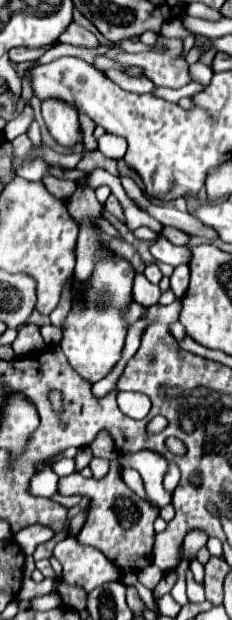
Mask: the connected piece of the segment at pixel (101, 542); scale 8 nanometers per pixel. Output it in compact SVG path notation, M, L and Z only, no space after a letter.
M115 458L115 462L111 462L111 468L107 472L105 478L97 480L97 478L83 478L79 472L65 476L59 480L59 494L81 494L87 496L91 500L89 510L85 512L85 524L77 534L77 540L81 544L93 546L97 550L101 550L115 566L117 570L131 570L135 574L139 574L139 570L145 570L147 566L151 566L151 550L153 550L153 522L159 516L159 508L149 504L147 500L139 498L121 478L119 472L119 458Z

